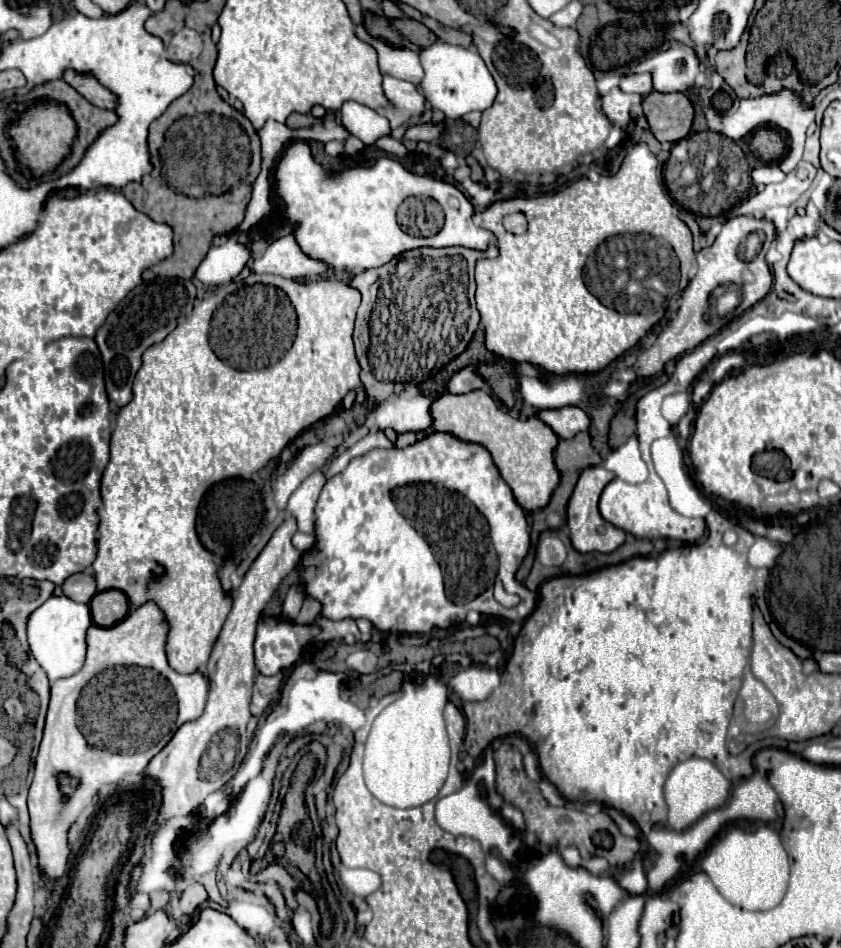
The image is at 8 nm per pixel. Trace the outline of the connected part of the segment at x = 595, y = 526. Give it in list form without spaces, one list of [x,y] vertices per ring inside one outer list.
[[[590,466],[586,468],[580,478],[578,478],[578,484],[568,500],[568,510],[566,510],[566,526],[570,530],[570,540],[572,540],[572,546],[580,552],[580,554],[588,554],[588,552],[602,552],[602,554],[610,554],[614,552],[626,538],[626,534],[612,526],[610,522],[606,522],[600,512],[598,512],[598,498],[600,498],[600,492],[604,490],[604,486],[614,480],[614,474],[604,470],[602,466]]]

